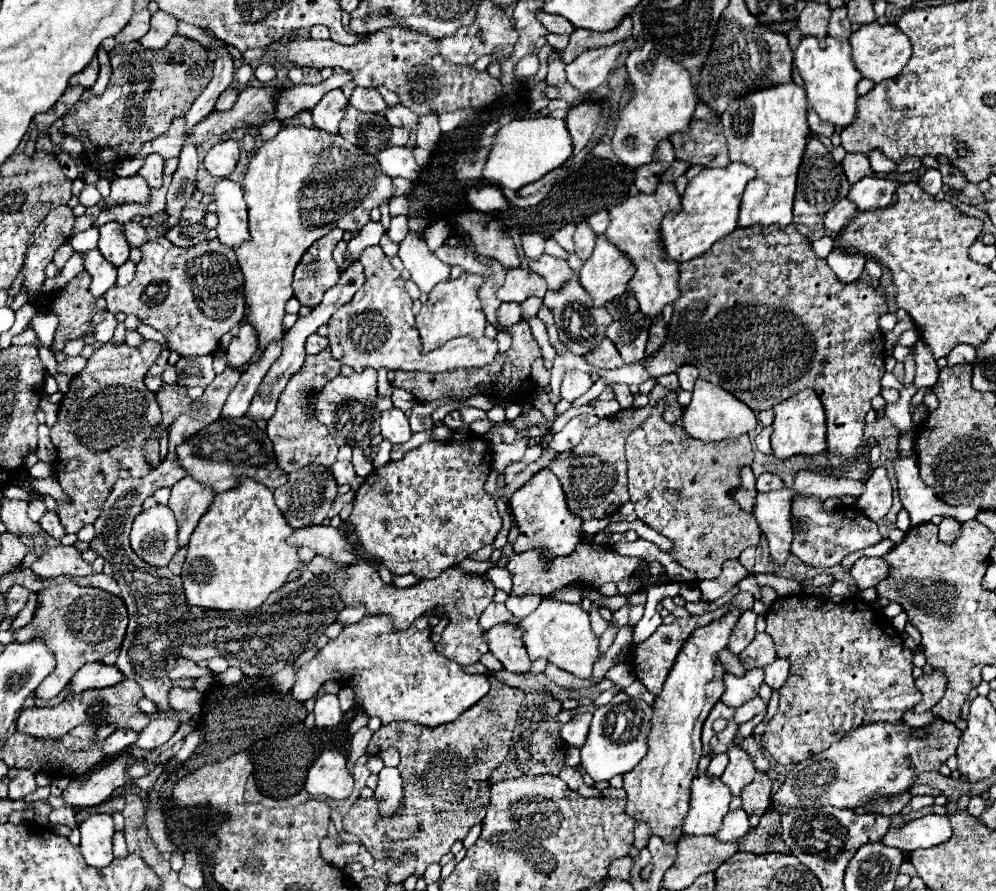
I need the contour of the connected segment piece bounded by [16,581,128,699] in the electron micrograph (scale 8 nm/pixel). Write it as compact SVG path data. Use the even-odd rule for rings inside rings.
M66 581L62 585L54 585L38 593L38 609L34 613L32 623L16 631L16 641L28 641L36 633L44 635L46 645L56 655L56 669L40 683L36 695L42 699L56 697L82 665L100 661L106 653L116 651L124 641L126 627L128 611L124 601L102 589L80 587L72 581Z

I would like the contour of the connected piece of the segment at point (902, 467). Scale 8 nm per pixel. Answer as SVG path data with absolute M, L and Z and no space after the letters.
M896 457L894 461L896 477L898 477L898 489L900 499L904 503L904 509L910 513L912 525L928 523L932 517L952 517L958 523L972 521L980 509L976 505L962 505L962 507L948 507L932 487L924 485L924 481L918 475L918 461L916 457Z

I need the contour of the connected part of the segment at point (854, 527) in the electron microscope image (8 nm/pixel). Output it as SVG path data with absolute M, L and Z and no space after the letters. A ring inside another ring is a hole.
M796 495L792 503L792 515L804 521L804 533L794 535L792 553L800 557L806 565L814 567L832 567L838 565L846 555L872 547L882 541L878 525L870 521L860 509L856 507L836 507L834 511L826 511L822 507L822 499L818 497L804 497Z

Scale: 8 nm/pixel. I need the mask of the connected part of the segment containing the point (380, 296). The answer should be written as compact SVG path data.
M370 247L360 257L364 271L366 271L366 283L356 291L352 301L344 307L340 307L330 323L328 323L328 339L332 355L342 363L352 367L354 371L364 371L368 367L372 369L392 369L392 371L428 371L428 373L444 373L454 371L460 367L482 367L488 365L496 353L496 341L488 337L460 337L452 339L440 349L424 353L420 345L420 335L414 325L412 315L412 299L406 293L404 281L400 279L400 273L392 267L390 257L384 255L382 247Z

